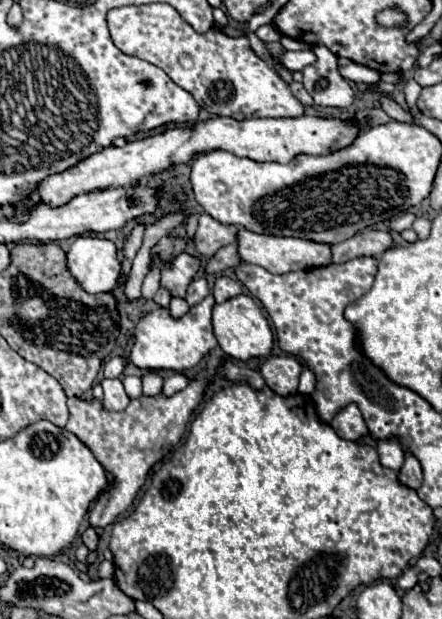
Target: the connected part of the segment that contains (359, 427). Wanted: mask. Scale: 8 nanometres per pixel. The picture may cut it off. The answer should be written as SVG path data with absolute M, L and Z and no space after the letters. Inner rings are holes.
M348 405L344 407L334 419L332 419L332 429L348 441L360 441L362 437L368 435L368 427L362 419L362 413L358 411L356 405Z

